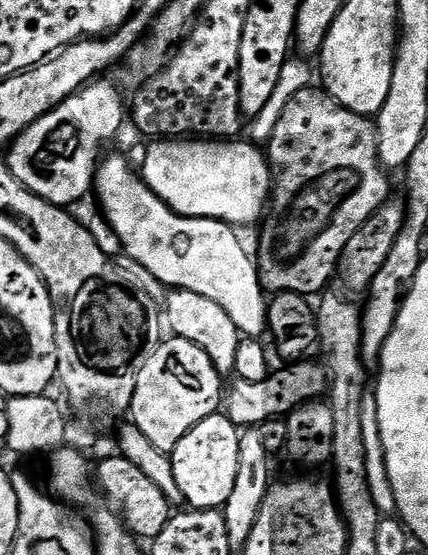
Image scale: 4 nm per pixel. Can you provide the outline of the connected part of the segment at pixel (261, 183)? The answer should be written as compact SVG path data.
M164 138L150 143L143 154L141 177L170 210L184 218L216 218L228 226L251 226L264 217L271 197L271 167L258 145L245 140L176 140Z

